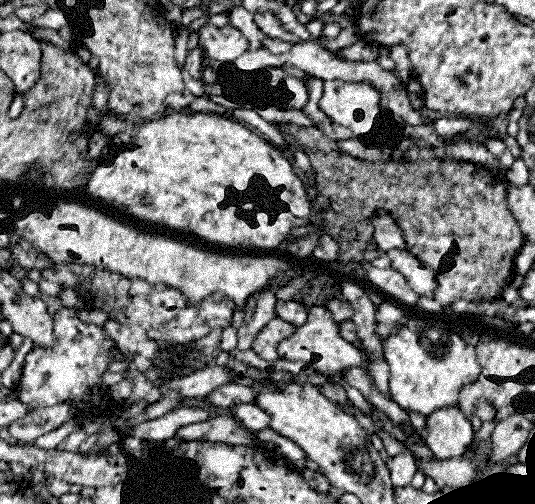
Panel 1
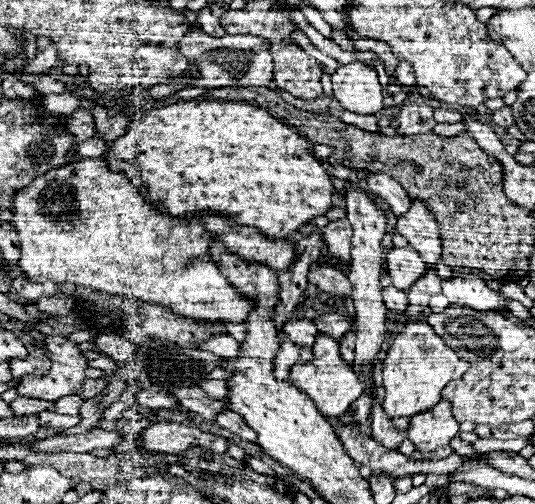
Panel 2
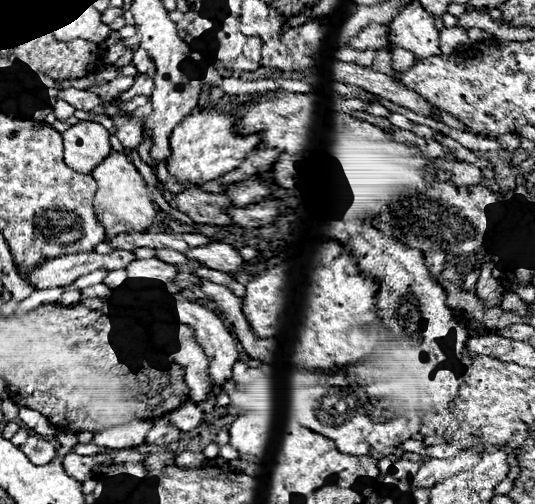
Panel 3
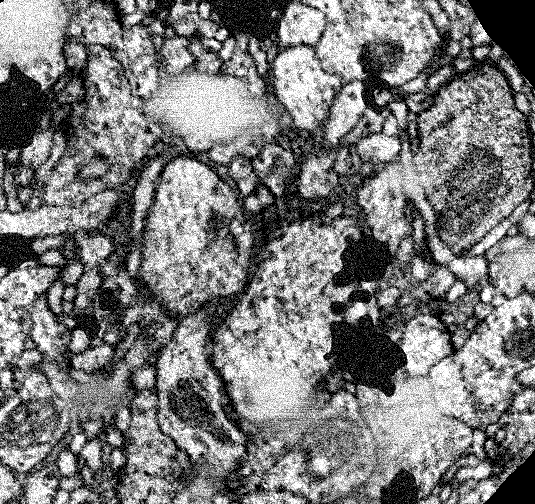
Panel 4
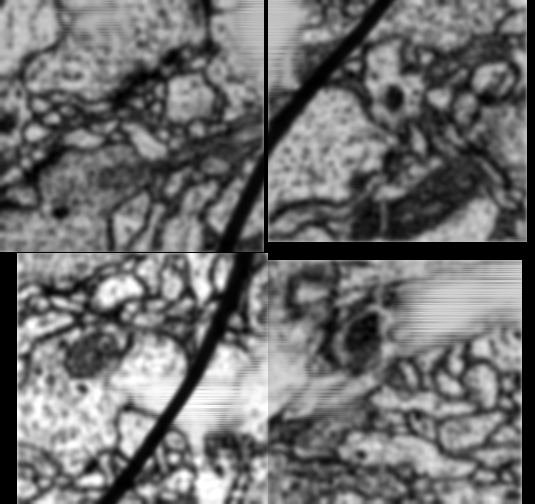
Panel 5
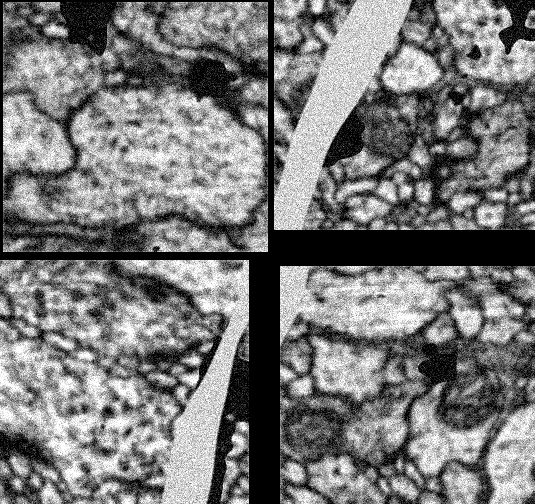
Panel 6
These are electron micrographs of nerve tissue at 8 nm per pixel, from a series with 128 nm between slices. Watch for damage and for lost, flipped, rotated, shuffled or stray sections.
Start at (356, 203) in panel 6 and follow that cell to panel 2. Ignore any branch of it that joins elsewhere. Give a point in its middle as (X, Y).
(337, 235)

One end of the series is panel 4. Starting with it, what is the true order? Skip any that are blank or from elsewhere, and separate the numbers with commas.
4, 3, 5, 2, 1, 6

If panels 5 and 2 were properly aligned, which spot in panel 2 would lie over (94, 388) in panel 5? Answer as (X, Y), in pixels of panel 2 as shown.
(475, 372)

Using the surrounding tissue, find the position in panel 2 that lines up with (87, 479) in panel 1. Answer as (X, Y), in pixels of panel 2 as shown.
(75, 476)

